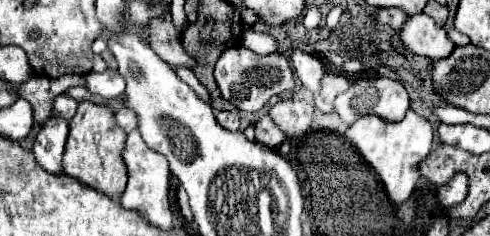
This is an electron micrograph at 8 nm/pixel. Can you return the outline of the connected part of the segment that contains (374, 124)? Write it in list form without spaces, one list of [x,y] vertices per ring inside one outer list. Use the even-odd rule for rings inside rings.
[[[408,112],[406,118],[402,122],[394,122],[394,124],[386,124],[376,116],[364,116],[360,120],[356,120],[346,132],[344,136],[348,138],[348,142],[352,144],[352,148],[358,150],[358,154],[362,154],[364,162],[376,170],[376,174],[380,176],[388,198],[396,204],[406,202],[412,192],[416,190],[418,184],[418,170],[416,164],[428,156],[430,146],[432,146],[432,124],[418,116],[416,112]]]

